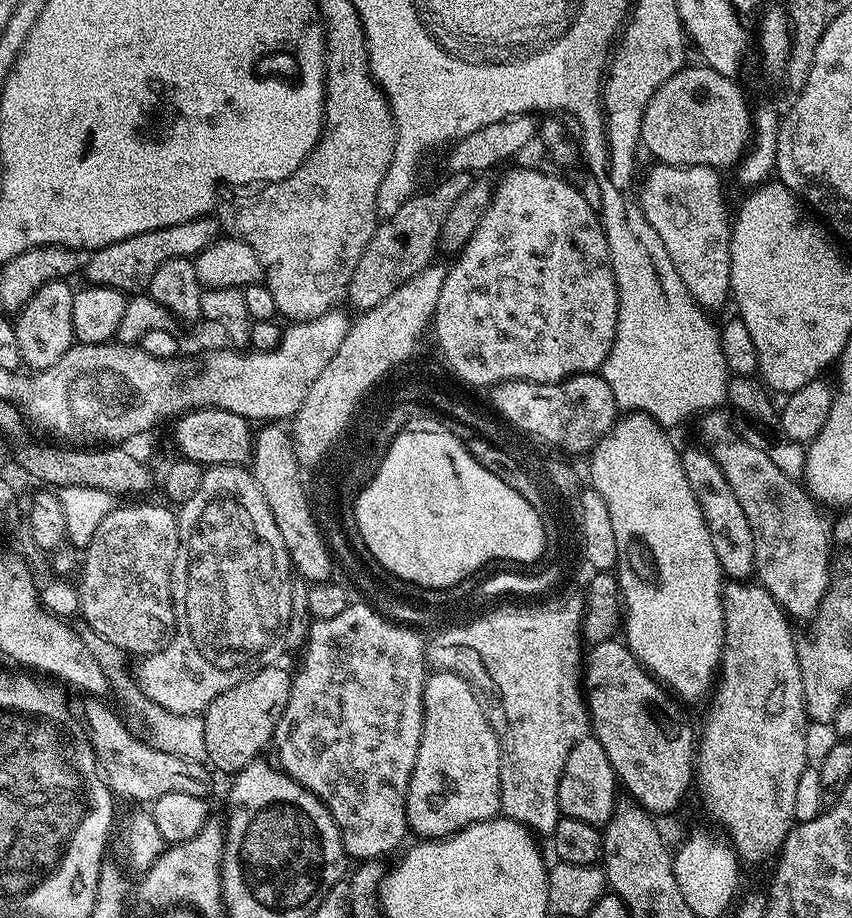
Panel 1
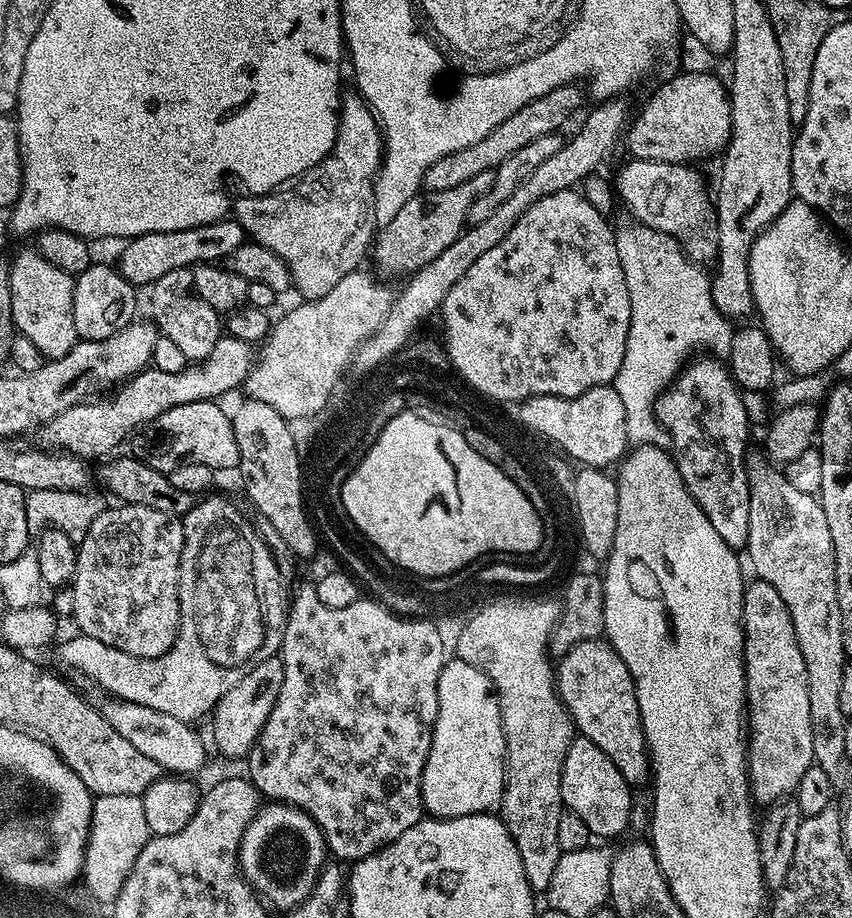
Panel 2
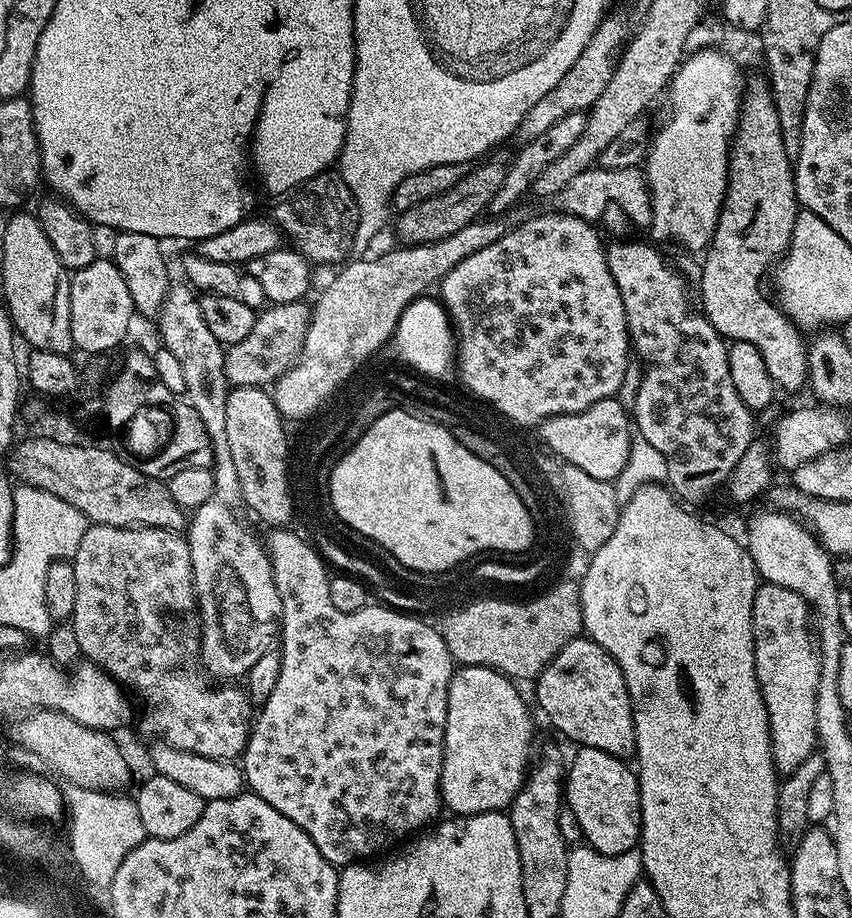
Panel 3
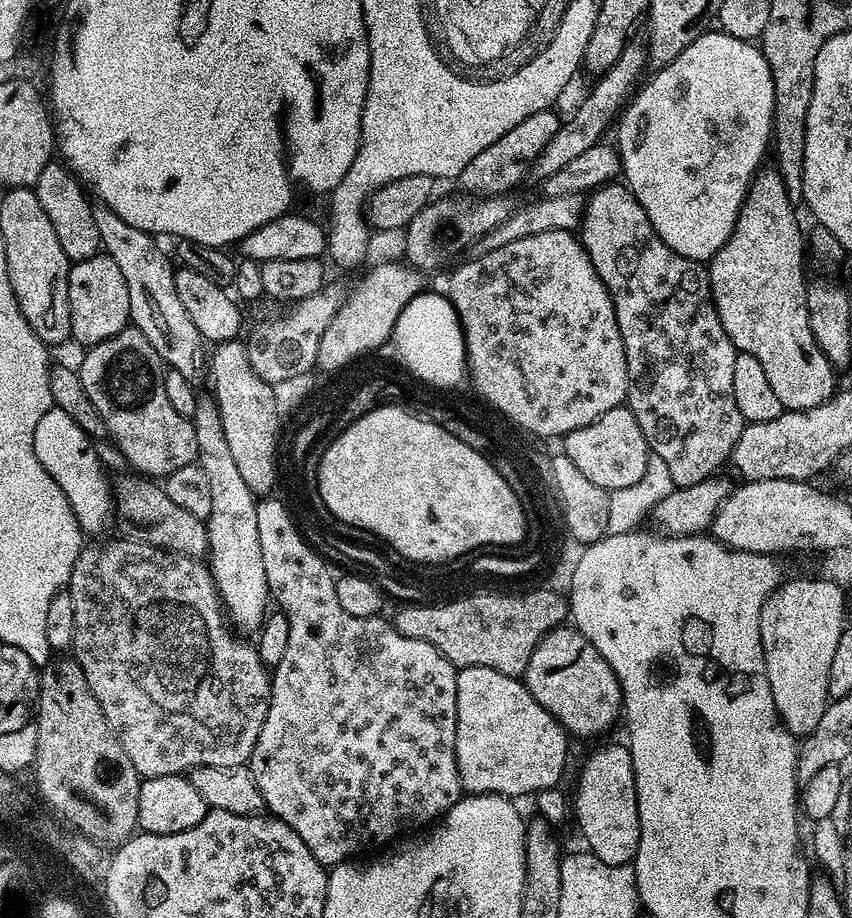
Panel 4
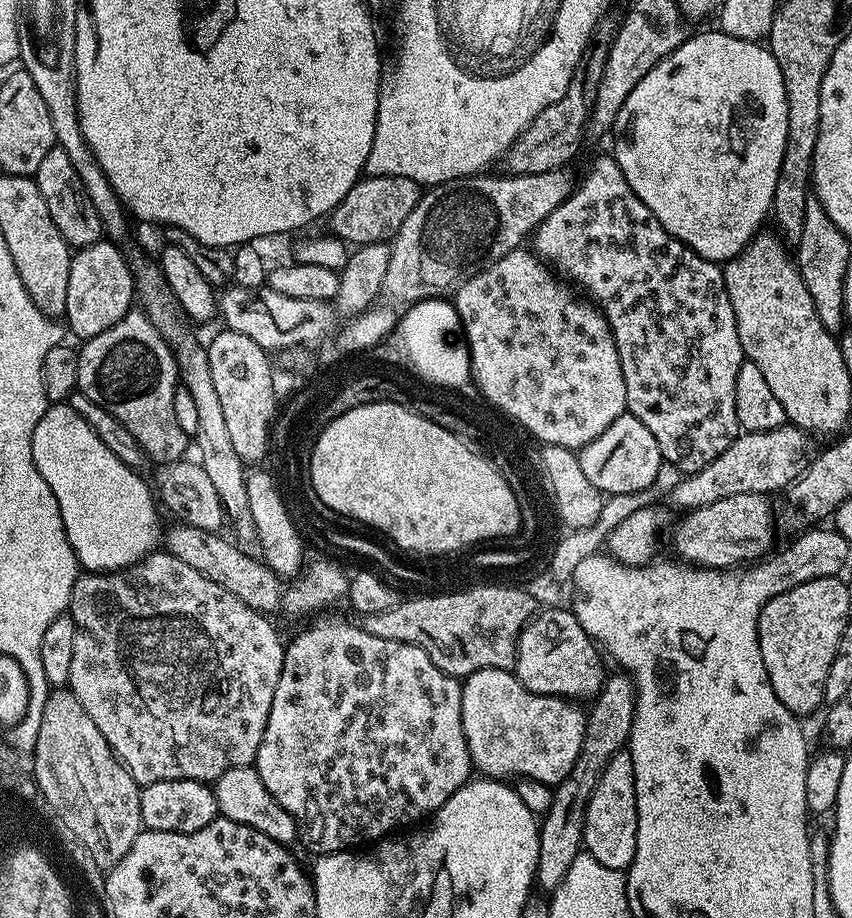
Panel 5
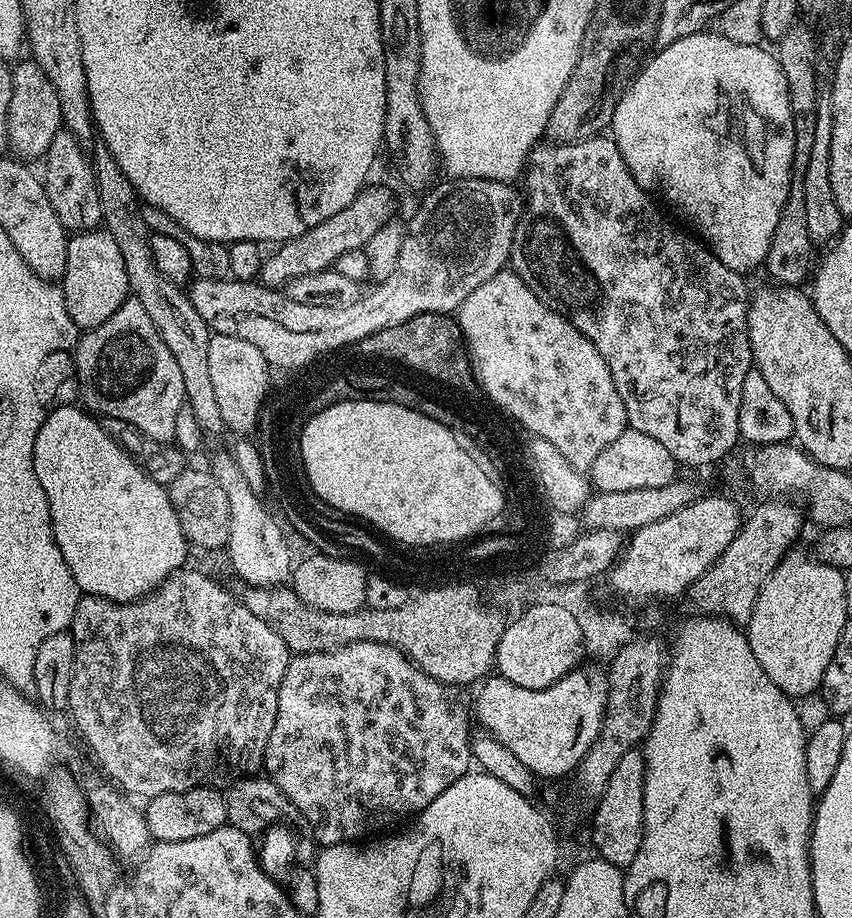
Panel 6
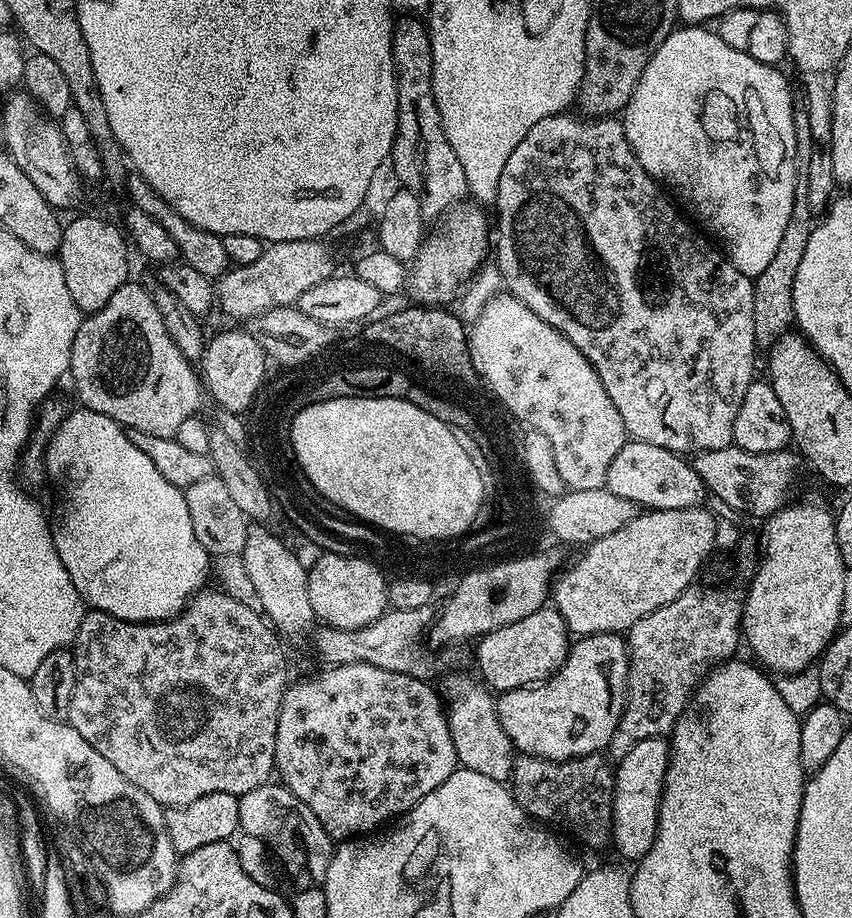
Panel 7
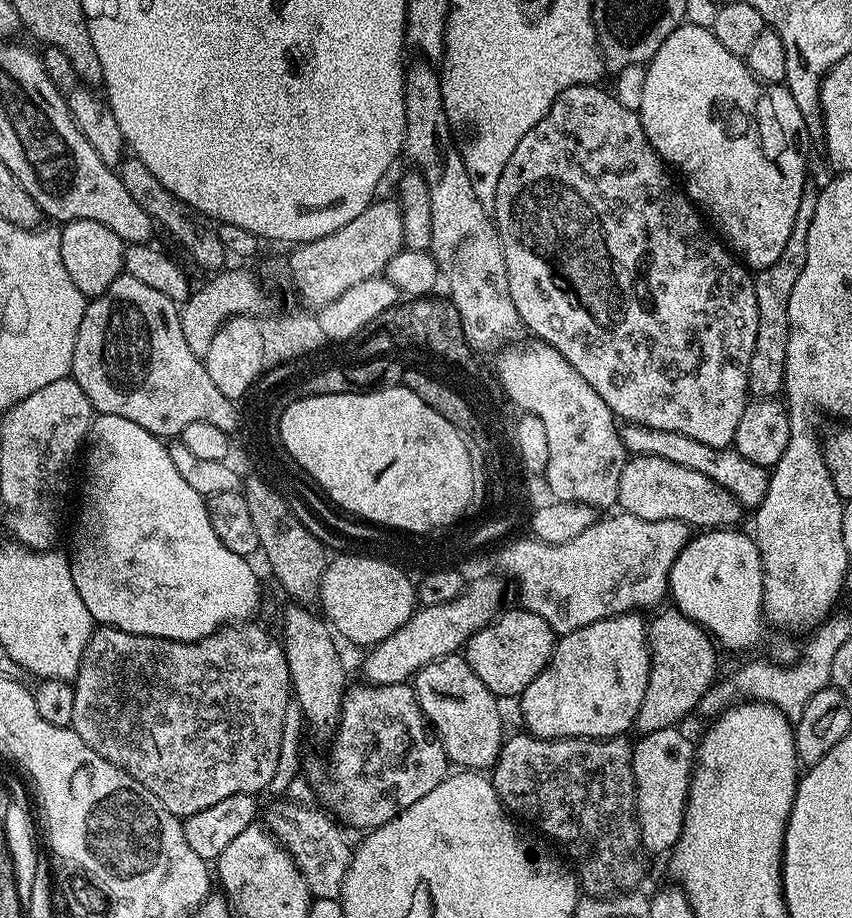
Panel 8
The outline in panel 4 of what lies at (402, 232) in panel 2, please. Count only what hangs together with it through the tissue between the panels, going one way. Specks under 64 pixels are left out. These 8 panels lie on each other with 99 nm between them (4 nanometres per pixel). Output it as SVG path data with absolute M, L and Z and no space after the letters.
M549 110L530 114L530 118L522 118L522 122L514 126L514 130L506 130L506 134L498 138L498 142L493 142L492 145L486 146L486 150L482 150L482 154L470 158L470 162L466 162L466 166L459 174L459 191L482 196L503 196L511 193L511 188L518 187L524 176L526 180L531 173L538 154L546 150L546 142L550 142L550 138L558 134L562 120L561 117L556 117L554 112Z

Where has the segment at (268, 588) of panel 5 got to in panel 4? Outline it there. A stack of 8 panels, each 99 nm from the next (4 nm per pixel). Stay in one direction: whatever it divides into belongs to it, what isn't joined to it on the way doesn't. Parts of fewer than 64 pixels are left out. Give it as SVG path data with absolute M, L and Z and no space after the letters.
M124 476L120 481L115 481L115 515L119 519L121 516L136 531L133 533L146 544L152 544L155 548L165 548L167 552L177 552L183 556L207 557L209 553L207 523L194 518L194 514L189 514L184 507L178 506L159 483L148 478L132 476Z

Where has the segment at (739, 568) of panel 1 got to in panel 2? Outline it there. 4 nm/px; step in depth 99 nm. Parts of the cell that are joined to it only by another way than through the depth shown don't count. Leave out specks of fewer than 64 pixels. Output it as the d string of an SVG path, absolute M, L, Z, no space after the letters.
M695 360L681 371L656 400L655 411L658 413L658 420L664 423L664 428L672 439L670 455L676 461L678 474L682 474L686 490L690 490L694 502L698 502L706 518L710 518L710 526L714 526L722 542L737 550L744 550L748 547L750 534L750 498L745 452L740 444L748 440L748 408L744 405L745 397L741 389L736 387L731 372L721 361L719 364L716 360Z

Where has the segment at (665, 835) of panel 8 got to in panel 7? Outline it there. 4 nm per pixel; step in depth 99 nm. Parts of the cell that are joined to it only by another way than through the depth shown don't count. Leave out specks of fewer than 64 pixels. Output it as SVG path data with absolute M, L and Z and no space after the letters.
M663 736L645 738L633 746L615 765L616 781L612 795L612 834L611 843L631 862L639 862L654 846L658 818L660 817L660 799L664 793L664 779L668 770L670 744Z

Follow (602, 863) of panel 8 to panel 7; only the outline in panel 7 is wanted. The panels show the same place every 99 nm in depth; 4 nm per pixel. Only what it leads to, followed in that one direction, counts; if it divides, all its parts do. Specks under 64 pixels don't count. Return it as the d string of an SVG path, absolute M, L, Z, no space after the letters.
M520 754L512 767L510 791L518 806L522 806L524 813L533 820L561 833L569 832L592 848L600 848L609 843L612 834L615 781L613 765L600 754L579 756L573 760L547 760Z

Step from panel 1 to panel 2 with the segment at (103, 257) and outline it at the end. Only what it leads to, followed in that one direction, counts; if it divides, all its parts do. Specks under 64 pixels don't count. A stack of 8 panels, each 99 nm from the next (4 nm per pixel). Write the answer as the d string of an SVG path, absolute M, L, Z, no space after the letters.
M235 218L215 220L204 226L194 226L190 230L170 230L151 232L131 237L120 256L118 271L125 280L134 286L151 286L162 274L170 270L192 268L201 264L216 264L225 261L238 246L246 242L244 227Z

